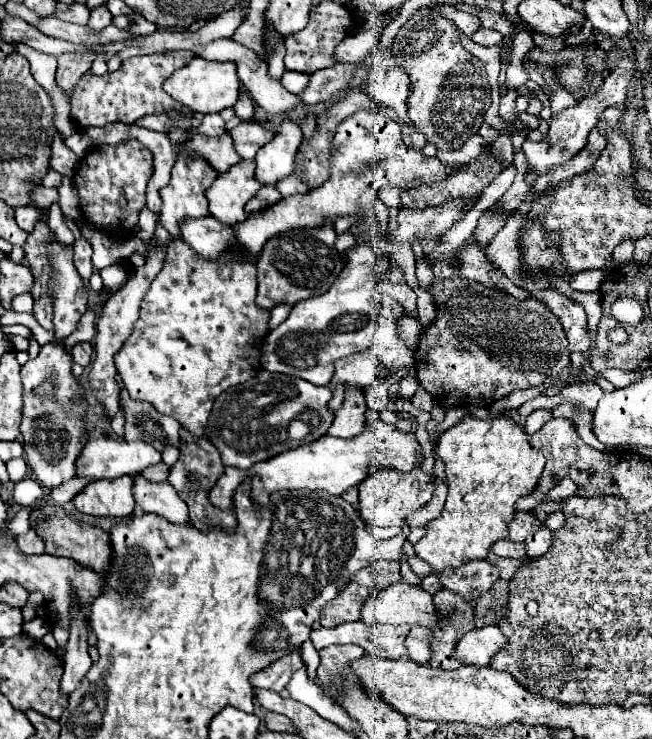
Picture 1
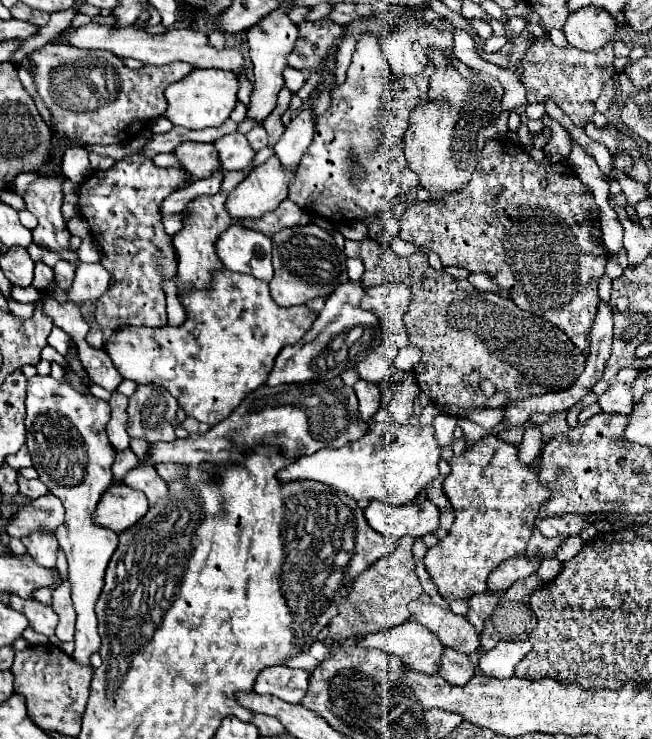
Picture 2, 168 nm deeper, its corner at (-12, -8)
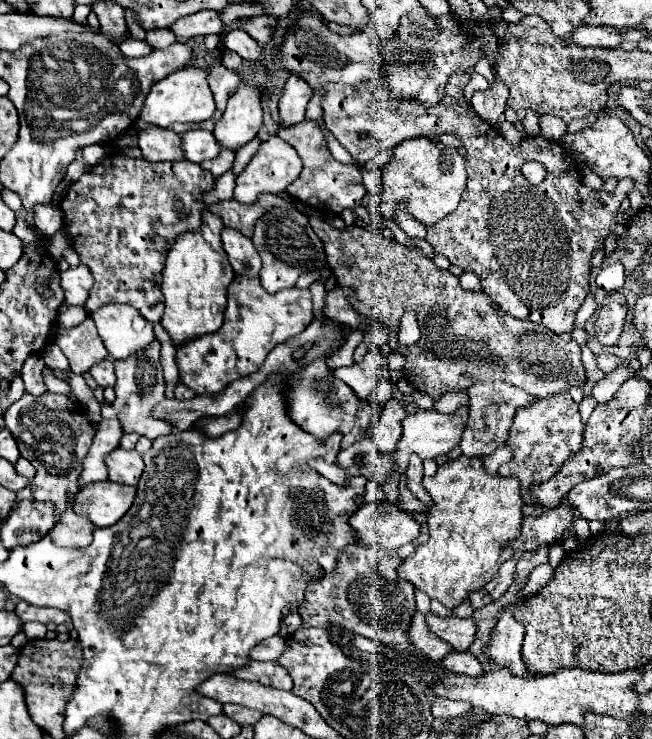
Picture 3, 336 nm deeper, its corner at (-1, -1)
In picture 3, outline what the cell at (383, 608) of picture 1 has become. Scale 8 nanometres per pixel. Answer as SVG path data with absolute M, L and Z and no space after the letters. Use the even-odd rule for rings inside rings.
M429 612L425 620L427 620L429 630L437 634L441 640L445 640L447 644L451 644L457 652L465 652L471 646L477 632L473 618L455 618L455 616L441 618Z

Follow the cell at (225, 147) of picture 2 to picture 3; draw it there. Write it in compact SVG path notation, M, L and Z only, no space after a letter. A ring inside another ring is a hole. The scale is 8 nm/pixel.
M189 130L181 134L181 140L183 140L185 158L197 164L203 160L217 158L221 152L221 144L217 142L215 134L207 130Z

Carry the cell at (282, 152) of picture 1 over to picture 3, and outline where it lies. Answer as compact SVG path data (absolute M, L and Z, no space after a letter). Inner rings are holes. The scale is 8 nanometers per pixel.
M293 74L287 80L281 100L279 100L279 116L281 116L281 124L285 128L289 128L305 118L305 108L307 108L311 96L313 96L313 90L303 78Z

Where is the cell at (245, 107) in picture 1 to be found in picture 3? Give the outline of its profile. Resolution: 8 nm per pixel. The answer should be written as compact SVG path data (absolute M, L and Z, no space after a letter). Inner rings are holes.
M225 50L225 52L223 52L223 58L221 58L221 64L223 64L227 70L237 72L237 68L241 66L241 56L235 54L235 52L231 52L231 50Z

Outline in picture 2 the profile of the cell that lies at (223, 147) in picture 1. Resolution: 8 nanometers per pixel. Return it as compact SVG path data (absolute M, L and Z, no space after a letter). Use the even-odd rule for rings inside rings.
M180 143L172 155L176 155L176 161L182 165L182 169L190 171L194 179L210 177L216 169L220 169L220 161L216 157L216 149L212 143Z

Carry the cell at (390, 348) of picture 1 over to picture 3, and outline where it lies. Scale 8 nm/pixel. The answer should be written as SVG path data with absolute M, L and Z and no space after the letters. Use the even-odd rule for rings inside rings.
M389 403L381 410L379 420L369 428L371 439L375 440L381 452L391 452L397 448L401 436L401 420L407 416L402 406L390 406Z

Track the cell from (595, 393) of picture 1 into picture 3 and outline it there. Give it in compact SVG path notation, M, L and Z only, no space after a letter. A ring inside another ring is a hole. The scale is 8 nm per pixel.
M617 366L613 372L607 372L595 386L593 386L593 396L597 402L609 402L615 392L621 388L621 384L625 380L629 380L631 376L635 376L635 370L629 366Z

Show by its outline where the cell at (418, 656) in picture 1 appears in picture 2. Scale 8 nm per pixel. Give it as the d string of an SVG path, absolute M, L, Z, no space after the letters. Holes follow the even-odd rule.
M444 649L440 675L448 683L464 685L464 683L468 683L468 679L472 679L474 673L476 673L476 665L470 659L470 655L464 655L464 653L454 651L454 649Z

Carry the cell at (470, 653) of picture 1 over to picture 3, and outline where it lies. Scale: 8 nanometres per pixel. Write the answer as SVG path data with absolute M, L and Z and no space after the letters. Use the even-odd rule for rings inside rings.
M505 612L489 636L487 654L497 666L509 668L517 676L533 676L521 658L523 632L525 628L511 618L511 612Z

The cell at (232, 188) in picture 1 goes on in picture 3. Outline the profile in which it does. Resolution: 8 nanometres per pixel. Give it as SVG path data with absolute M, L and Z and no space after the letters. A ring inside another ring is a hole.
M271 136L269 140L265 140L259 146L253 160L237 176L237 186L235 186L233 198L239 200L241 204L253 204L265 192L271 192L271 194L285 192L285 188L299 176L299 172L301 172L301 158L297 156L297 152L289 144L285 144L279 136Z

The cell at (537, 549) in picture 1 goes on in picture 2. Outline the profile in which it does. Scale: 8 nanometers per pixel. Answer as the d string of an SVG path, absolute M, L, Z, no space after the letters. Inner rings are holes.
M572 535L572 537L566 537L564 539L564 543L558 547L558 555L556 555L556 559L558 561L568 561L568 559L572 559L580 549L582 549L582 537L580 535Z

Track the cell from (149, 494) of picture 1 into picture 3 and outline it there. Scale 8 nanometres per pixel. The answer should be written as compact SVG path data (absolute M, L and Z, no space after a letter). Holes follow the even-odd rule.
M115 448L113 452L109 452L109 456L105 458L105 464L109 468L109 480L117 484L127 484L127 486L137 486L145 470L143 458L135 450L127 452L123 448Z

